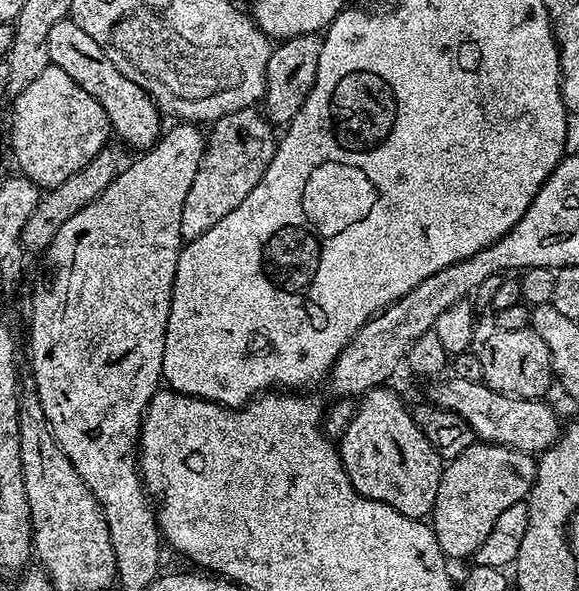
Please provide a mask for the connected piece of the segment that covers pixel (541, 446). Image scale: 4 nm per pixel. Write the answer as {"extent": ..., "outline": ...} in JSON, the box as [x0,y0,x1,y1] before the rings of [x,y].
{"extent":[430,376,561,456],"outline":[[[454,376],[440,377],[432,381],[430,386],[430,401],[442,410],[457,412],[457,416],[469,424],[478,441],[494,442],[496,446],[510,446],[512,450],[538,456],[548,450],[561,433],[561,421],[547,400],[505,396],[489,388],[484,381],[461,380]]]}

